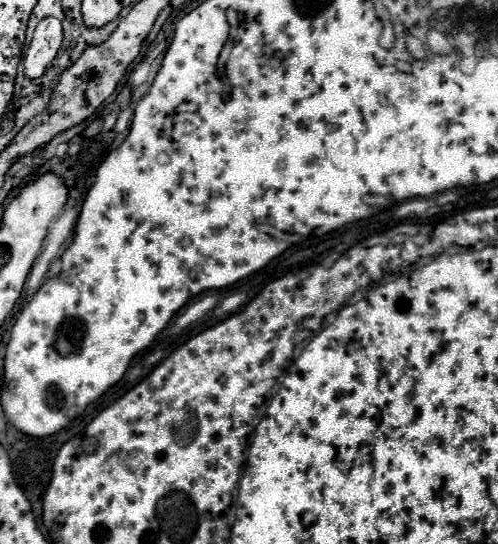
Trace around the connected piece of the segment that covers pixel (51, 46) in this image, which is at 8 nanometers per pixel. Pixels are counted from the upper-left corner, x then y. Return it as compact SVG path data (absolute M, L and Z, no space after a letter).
M46 17L36 25L30 47L24 55L24 73L30 79L42 77L48 63L56 57L62 45L62 25L56 17Z

